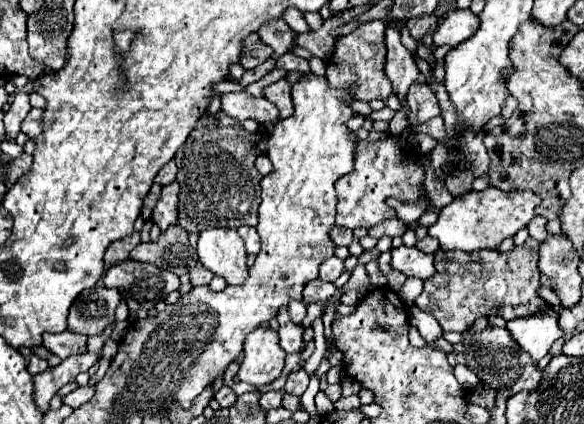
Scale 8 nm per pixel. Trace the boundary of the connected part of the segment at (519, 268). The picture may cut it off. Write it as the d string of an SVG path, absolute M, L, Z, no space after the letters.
M527 238L523 246L515 246L509 252L495 252L495 250L475 250L475 252L459 252L459 250L437 250L435 252L435 268L437 272L425 280L423 292L415 300L415 304L435 316L443 332L465 332L481 314L501 314L505 320L519 318L523 314L535 314L539 310L547 310L549 304L537 296L539 284L539 270L537 270L537 250L539 242L535 238Z

